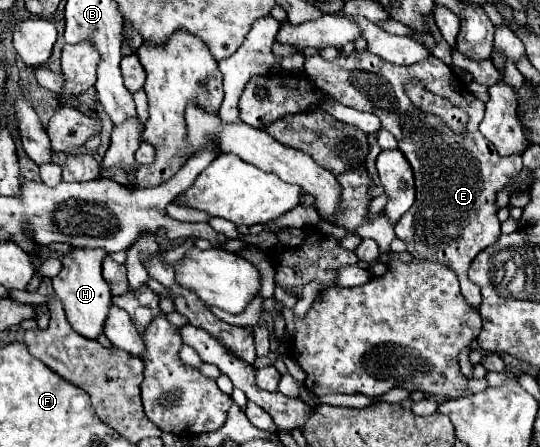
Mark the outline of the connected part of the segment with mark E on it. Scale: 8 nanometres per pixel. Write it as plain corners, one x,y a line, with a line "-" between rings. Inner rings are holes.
352,50
350,54
340,52
340,56
332,62
312,56
306,58
304,66
318,90
336,98
344,106
376,114
382,128
394,134
398,148
410,162
416,178
416,202
394,226
396,236
406,242
408,252
414,258
440,262
452,268
458,276
464,300
472,308
478,308
480,288
468,280
466,272
474,256
498,240
500,222
496,216
496,194
522,170
522,158
518,154
502,158
494,144
478,132
478,124
484,116
484,102
480,102
436,56
428,56
412,66
398,66
380,60
368,50
-
410,80
418,80
426,90
462,108
468,114
466,132
458,134
434,114
418,112
404,90

